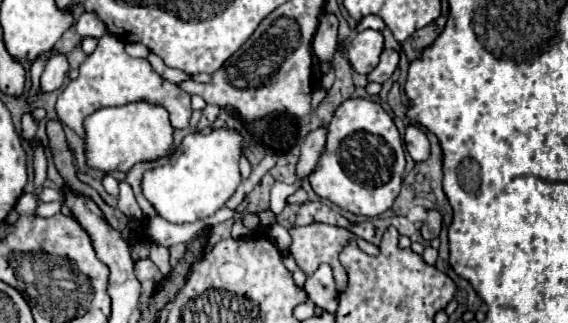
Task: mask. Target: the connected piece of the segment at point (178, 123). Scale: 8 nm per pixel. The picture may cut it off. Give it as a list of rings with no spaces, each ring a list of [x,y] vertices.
[[[104,35],[98,41],[98,47],[86,61],[80,65],[80,75],[72,79],[66,87],[60,89],[56,99],[58,119],[70,127],[80,139],[84,139],[84,117],[112,105],[126,105],[132,101],[152,101],[168,109],[170,123],[176,129],[188,127],[192,107],[190,95],[180,89],[180,85],[162,79],[148,63],[148,59],[134,59],[124,51],[124,43],[112,35]]]

